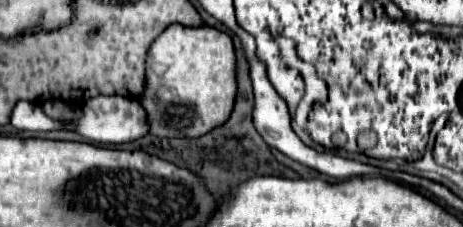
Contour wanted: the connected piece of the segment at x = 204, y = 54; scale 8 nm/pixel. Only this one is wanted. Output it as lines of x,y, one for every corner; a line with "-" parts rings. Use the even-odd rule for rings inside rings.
169,25
159,37
151,43
147,51
147,69
145,69
145,89
141,93
141,105
147,113
149,135
155,137
201,137
209,133
213,127
223,125
235,101
235,49
233,41
227,33
217,31
215,27
185,27
185,25

